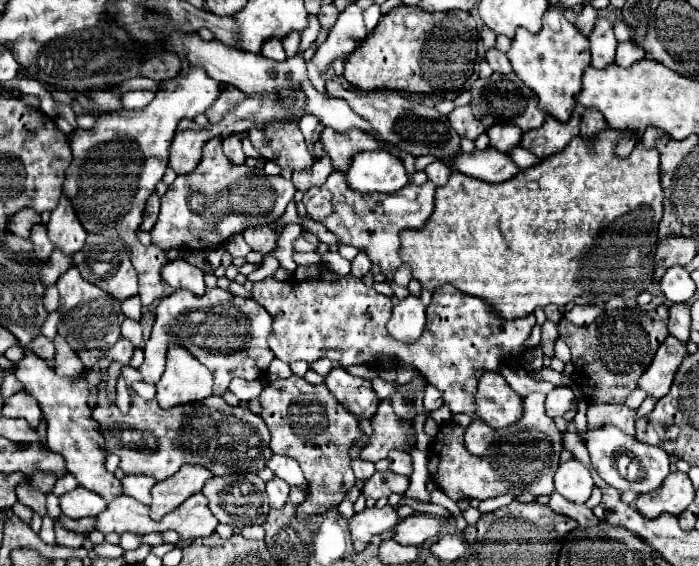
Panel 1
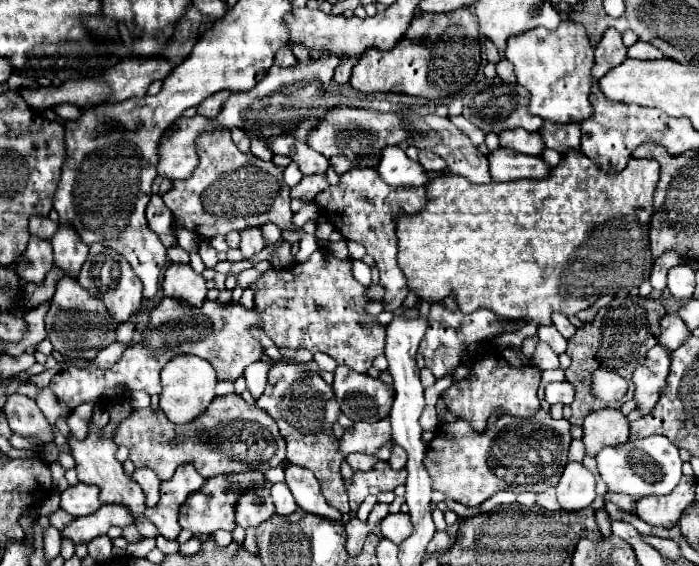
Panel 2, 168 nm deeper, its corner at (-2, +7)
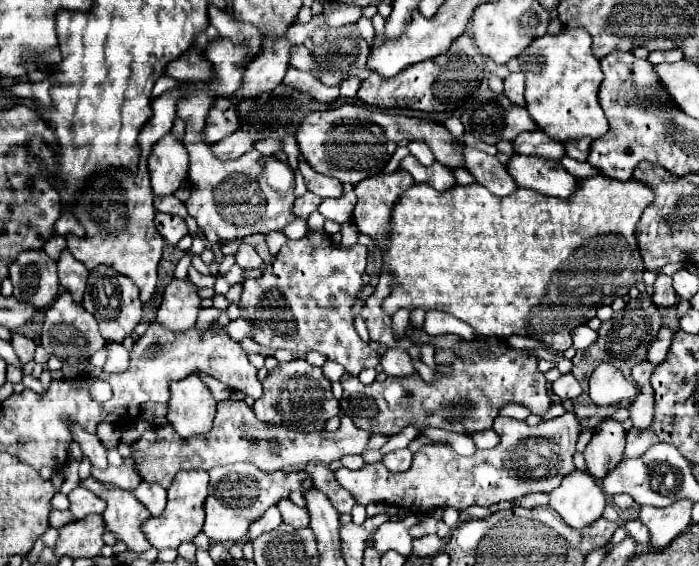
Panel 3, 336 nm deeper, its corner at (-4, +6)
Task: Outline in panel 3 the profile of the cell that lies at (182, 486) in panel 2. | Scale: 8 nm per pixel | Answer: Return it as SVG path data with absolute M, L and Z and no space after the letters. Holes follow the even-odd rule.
M179 470L175 474L171 486L167 488L167 506L161 516L151 516L147 522L143 522L143 532L147 540L157 548L177 548L185 540L193 540L203 526L205 514L203 514L203 502L209 496L209 474L205 470Z

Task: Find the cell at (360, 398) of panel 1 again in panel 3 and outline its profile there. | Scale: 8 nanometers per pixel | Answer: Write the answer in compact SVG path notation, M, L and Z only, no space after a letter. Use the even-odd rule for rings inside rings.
M477 338L477 340L461 340L461 348L455 350L457 358L453 362L453 374L443 376L437 374L437 380L433 384L425 384L419 374L411 378L387 378L387 382L375 380L373 384L361 384L357 376L343 374L341 376L341 386L343 386L343 396L341 396L341 410L363 430L371 434L397 434L401 432L407 424L415 424L419 428L425 426L435 426L435 428L445 428L453 430L459 434L465 432L479 432L479 430L489 430L493 426L493 418L499 414L499 408L507 402L517 402L523 404L531 410L531 414L543 416L551 408L551 400L547 396L547 380L545 374L537 370L537 358L529 356L525 350L511 348L503 338Z

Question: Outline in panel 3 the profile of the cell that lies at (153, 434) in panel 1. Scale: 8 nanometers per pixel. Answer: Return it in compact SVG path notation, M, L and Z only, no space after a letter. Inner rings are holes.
M223 400L217 404L217 416L211 432L207 436L179 438L169 424L151 426L143 432L139 440L131 444L131 458L135 460L137 472L147 482L159 482L163 488L169 488L173 476L181 470L201 468L211 470L213 466L225 466L235 462L247 462L259 466L263 472L275 472L285 466L299 466L305 462L333 462L341 460L347 454L363 454L367 450L371 434L359 430L349 416L341 418L341 428L337 432L295 432L285 426L271 426L255 418L253 410L245 402Z

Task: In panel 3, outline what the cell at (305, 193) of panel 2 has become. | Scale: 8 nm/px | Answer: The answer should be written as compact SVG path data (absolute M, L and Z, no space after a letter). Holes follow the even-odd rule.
M307 190L301 198L295 200L295 216L307 220L307 216L309 216L311 212L315 212L319 204L321 204L321 200L317 198L317 194L311 194L311 192Z

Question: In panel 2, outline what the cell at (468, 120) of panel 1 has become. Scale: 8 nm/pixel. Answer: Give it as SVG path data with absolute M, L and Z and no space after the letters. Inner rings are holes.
M453 117L451 121L473 141L475 147L479 147L479 145L485 141L485 133L481 133L481 129L477 129L477 127L475 127L471 121L467 121L465 117Z

